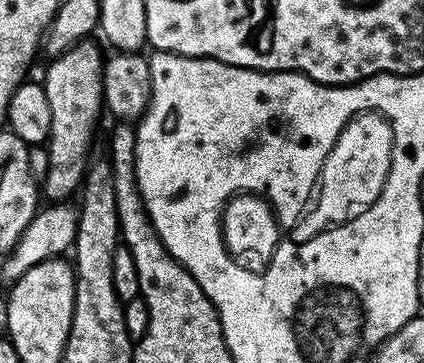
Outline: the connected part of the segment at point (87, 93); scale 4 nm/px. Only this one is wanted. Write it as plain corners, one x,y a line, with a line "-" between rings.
82,40
64,54
54,57
43,77
47,104
51,104
51,132
47,143
49,171
43,179
43,194
49,200
68,199
68,194
76,186
78,189
82,185
90,161
89,145
93,142
101,112
103,114
104,69
101,50
91,41

